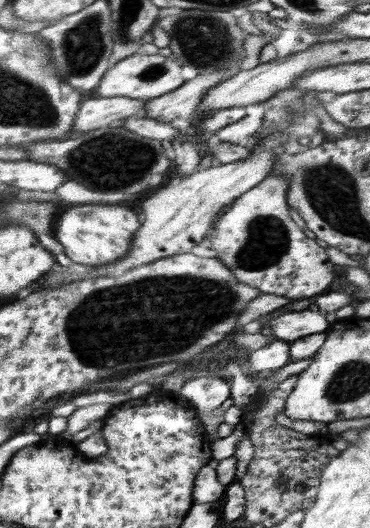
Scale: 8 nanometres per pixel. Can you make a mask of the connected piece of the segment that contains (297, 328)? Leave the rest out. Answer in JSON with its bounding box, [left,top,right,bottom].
[268,309,329,341]

